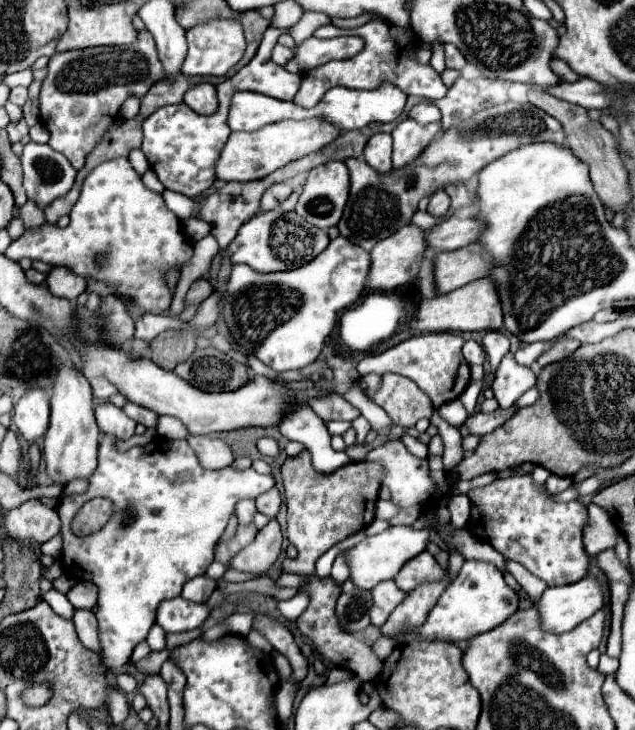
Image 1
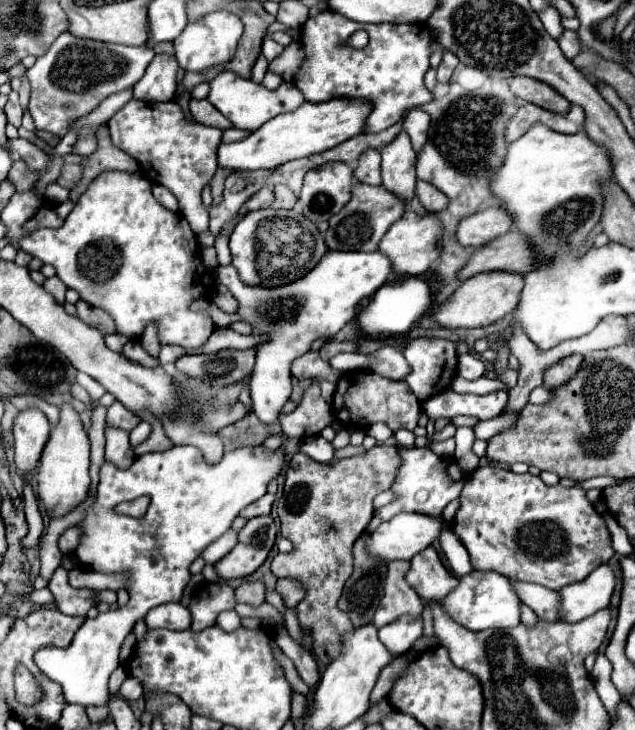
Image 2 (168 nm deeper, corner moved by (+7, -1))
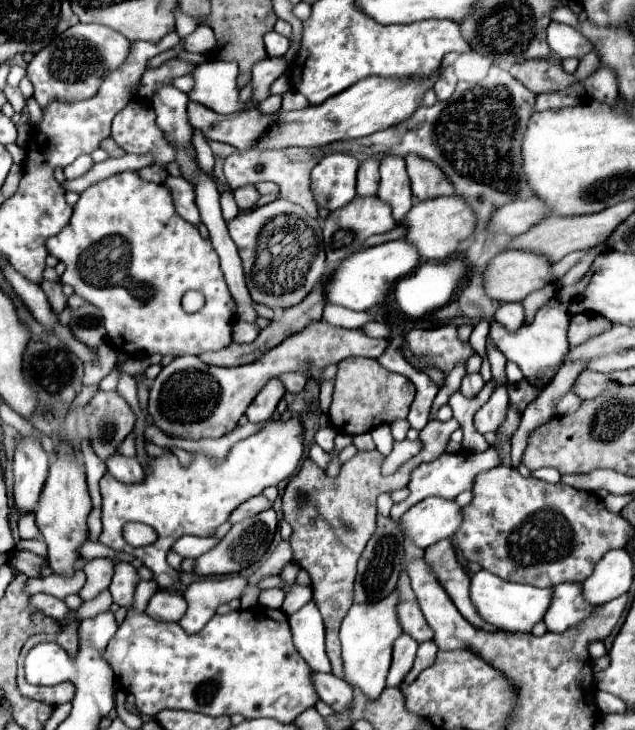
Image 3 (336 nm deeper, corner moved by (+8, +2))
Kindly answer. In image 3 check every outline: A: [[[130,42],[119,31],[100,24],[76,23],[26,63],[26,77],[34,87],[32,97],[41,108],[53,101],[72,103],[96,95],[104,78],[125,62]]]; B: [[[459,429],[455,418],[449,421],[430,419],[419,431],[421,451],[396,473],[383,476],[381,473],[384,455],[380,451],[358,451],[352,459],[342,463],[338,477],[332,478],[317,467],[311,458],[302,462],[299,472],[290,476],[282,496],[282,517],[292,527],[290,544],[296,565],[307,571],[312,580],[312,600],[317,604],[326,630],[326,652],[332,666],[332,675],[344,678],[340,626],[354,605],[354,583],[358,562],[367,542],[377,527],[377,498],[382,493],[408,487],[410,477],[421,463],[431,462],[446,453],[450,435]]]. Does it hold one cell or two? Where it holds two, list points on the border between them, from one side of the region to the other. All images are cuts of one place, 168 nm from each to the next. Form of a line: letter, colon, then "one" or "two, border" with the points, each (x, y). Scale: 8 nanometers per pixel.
A: one
B: one

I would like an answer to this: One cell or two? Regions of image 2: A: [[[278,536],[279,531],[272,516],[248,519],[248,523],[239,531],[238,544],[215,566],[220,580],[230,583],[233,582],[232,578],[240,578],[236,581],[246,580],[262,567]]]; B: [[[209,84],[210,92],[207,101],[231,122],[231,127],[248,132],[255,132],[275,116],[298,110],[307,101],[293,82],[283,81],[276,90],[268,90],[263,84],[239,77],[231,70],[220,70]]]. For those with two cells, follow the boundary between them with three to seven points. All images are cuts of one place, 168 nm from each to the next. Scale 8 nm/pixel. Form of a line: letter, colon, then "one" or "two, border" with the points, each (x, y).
A: one
B: one

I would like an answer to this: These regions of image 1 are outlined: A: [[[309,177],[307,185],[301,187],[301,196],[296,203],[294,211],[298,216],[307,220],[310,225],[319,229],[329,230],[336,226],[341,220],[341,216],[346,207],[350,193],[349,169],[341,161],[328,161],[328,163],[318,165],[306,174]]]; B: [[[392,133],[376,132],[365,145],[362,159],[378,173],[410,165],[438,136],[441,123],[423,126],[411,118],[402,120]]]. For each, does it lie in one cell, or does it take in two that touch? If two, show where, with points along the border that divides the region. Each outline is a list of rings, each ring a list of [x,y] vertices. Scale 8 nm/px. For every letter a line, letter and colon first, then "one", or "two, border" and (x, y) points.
A: one
B: two, border (390, 133), (391, 166), (393, 168)

